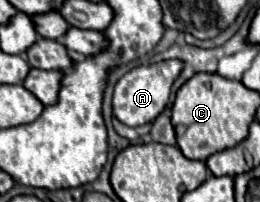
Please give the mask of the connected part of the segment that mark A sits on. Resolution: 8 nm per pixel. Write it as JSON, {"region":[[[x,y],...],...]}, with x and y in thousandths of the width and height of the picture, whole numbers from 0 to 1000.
{"region":[[[685,287],[623,297],[623,307],[600,307],[600,317],[546,317],[546,327],[508,337],[492,366],[477,366],[446,406],[438,495],[431,495],[438,574],[469,614],[492,614],[492,624],[546,624],[546,614],[585,604],[638,535],[638,515],[654,495],[662,416],[677,406],[677,386],[692,376],[700,347],[708,347],[708,307],[685,297]]]}

